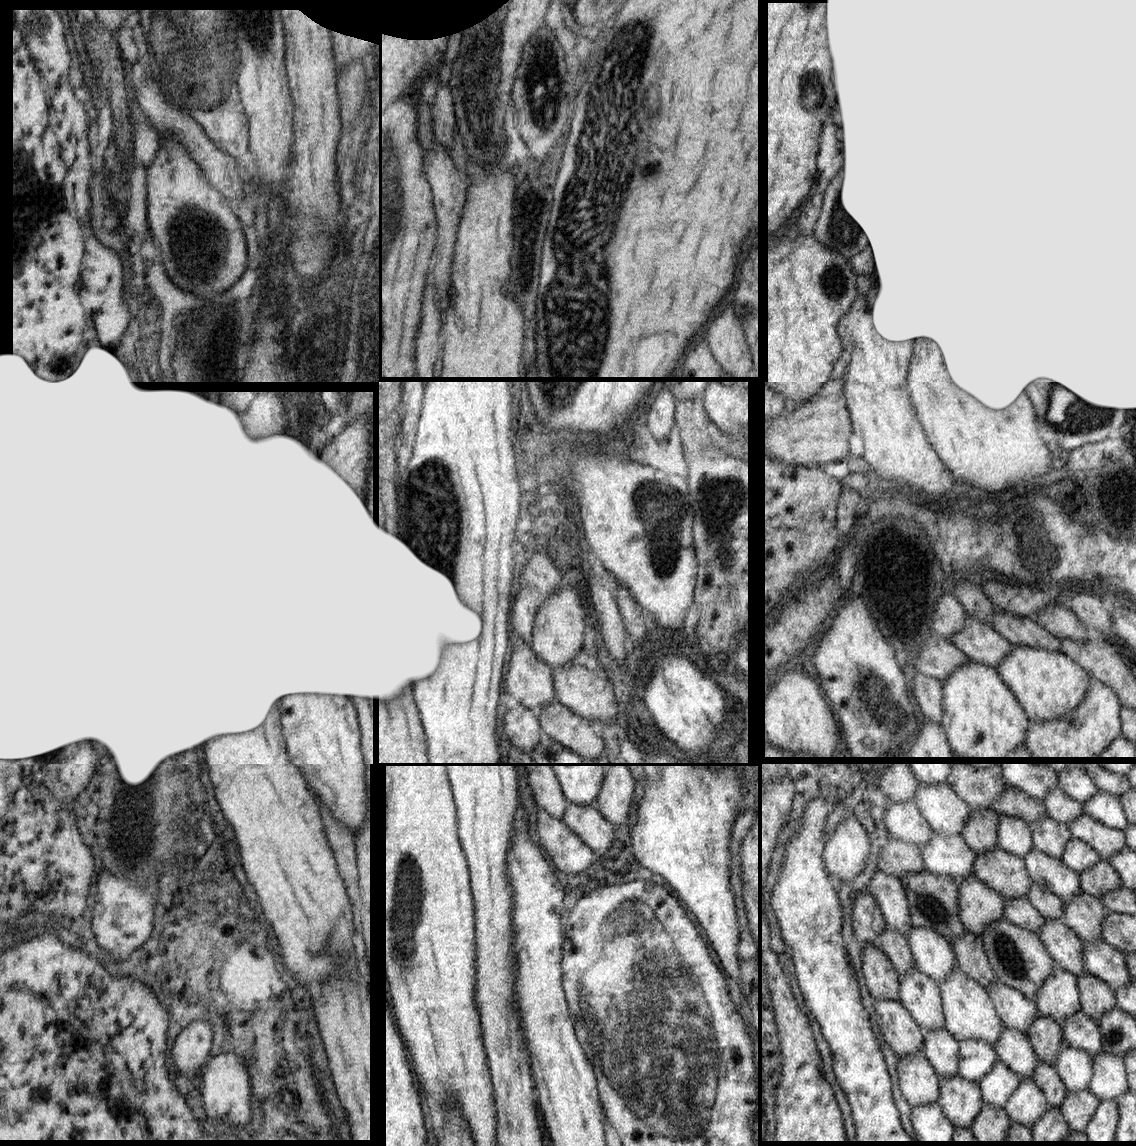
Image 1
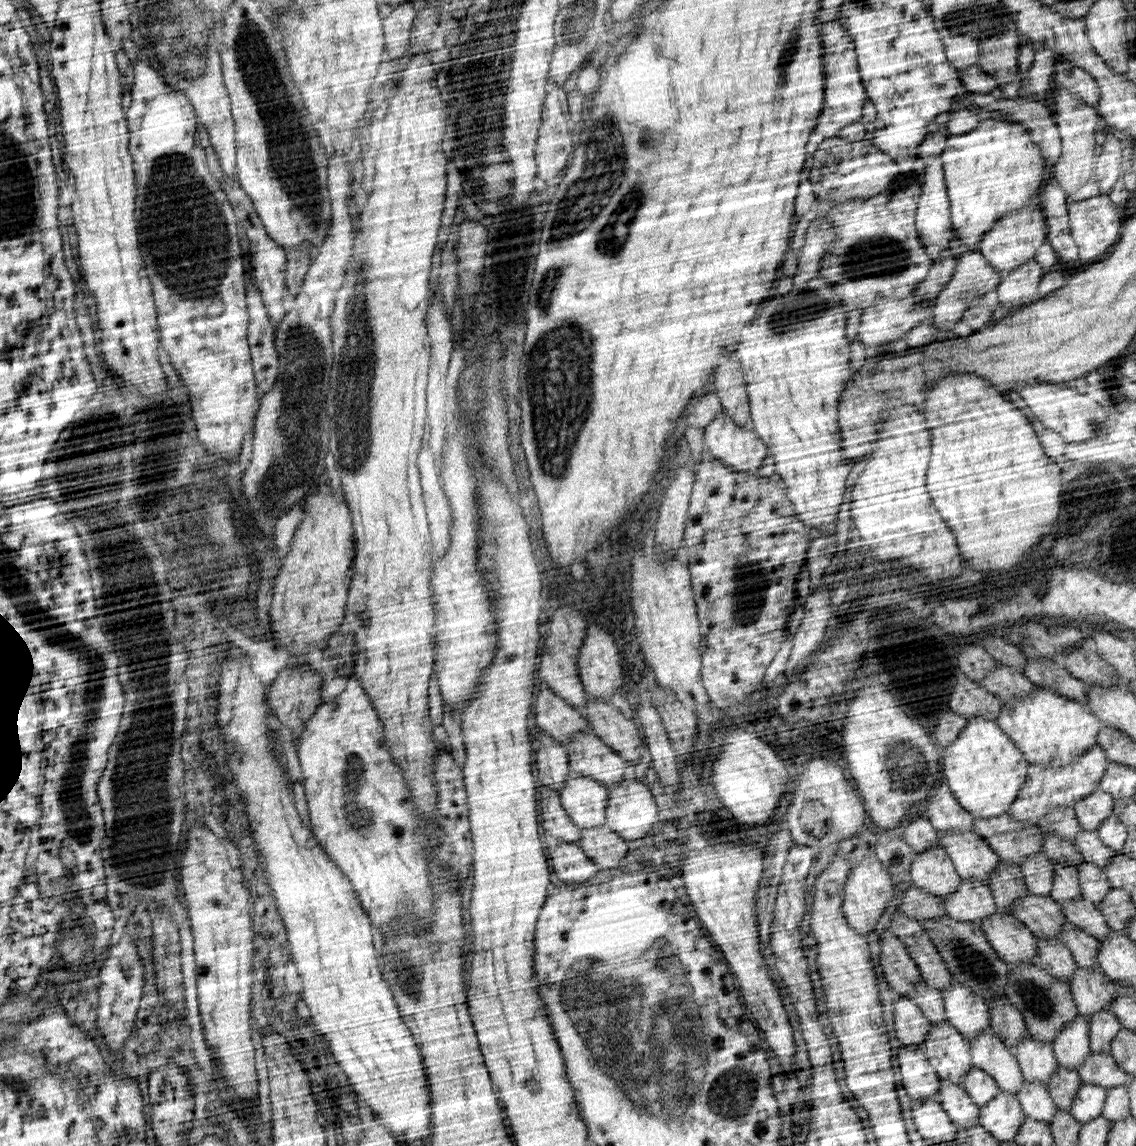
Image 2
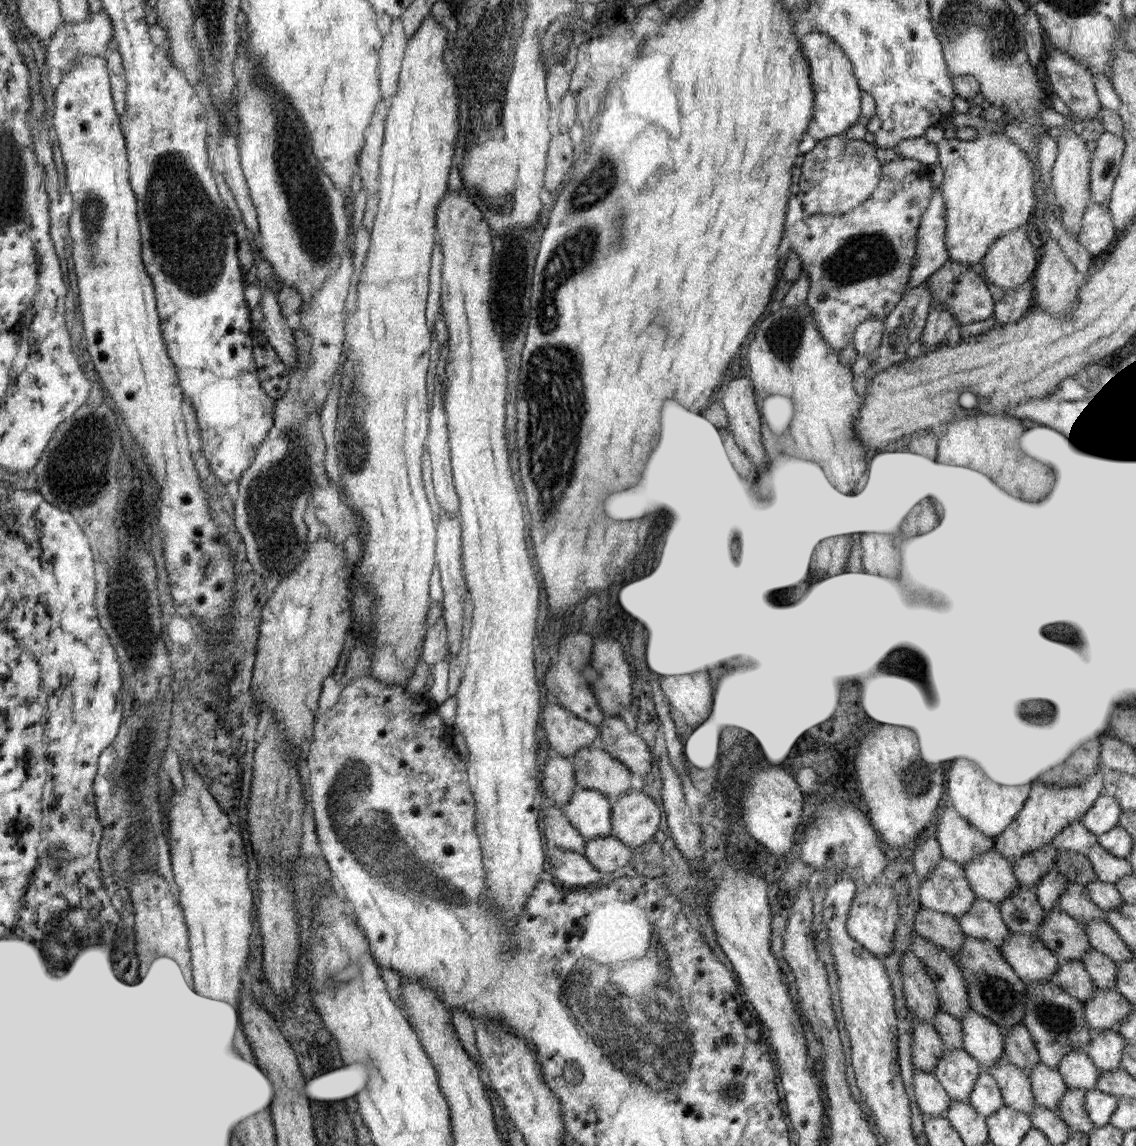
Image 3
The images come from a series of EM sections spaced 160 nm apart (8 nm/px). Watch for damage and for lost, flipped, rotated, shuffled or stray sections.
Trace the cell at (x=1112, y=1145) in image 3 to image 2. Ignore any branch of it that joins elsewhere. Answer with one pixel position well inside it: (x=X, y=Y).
(x=1094, y=1136)

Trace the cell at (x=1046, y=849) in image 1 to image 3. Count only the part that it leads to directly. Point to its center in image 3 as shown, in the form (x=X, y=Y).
(x=1076, y=902)

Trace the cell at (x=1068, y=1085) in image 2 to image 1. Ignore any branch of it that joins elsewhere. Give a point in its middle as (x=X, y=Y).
(x=1046, y=1037)

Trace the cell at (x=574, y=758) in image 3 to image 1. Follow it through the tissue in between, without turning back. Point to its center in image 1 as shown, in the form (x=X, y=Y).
(x=574, y=732)

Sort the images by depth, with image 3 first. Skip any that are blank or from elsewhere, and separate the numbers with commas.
3, 2, 1

